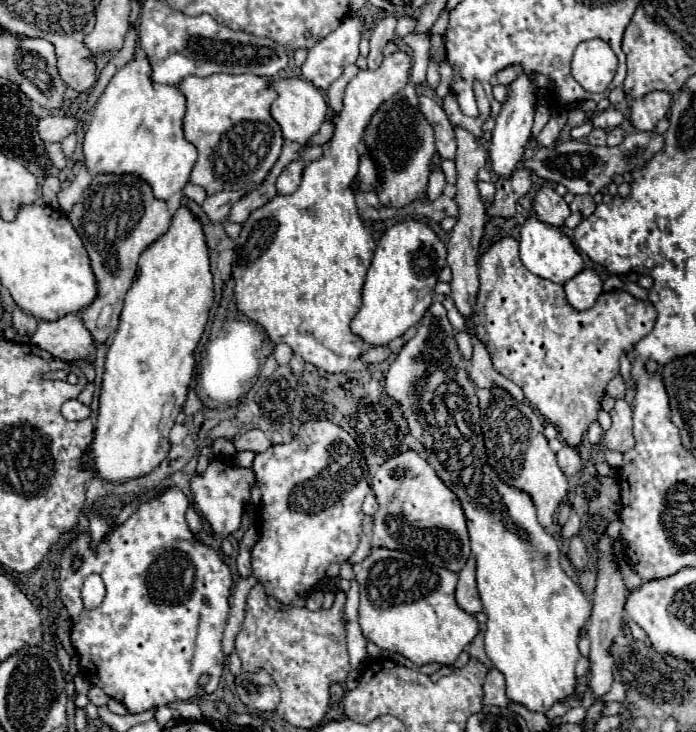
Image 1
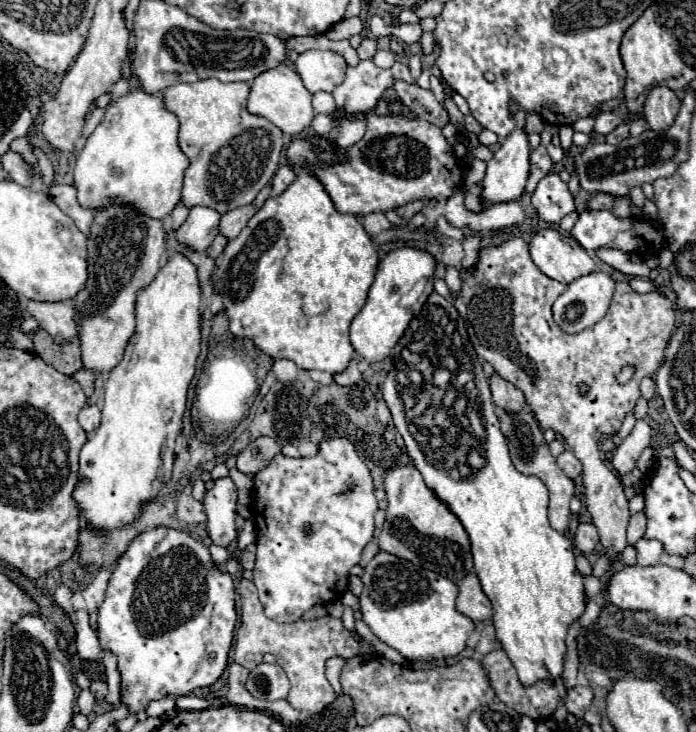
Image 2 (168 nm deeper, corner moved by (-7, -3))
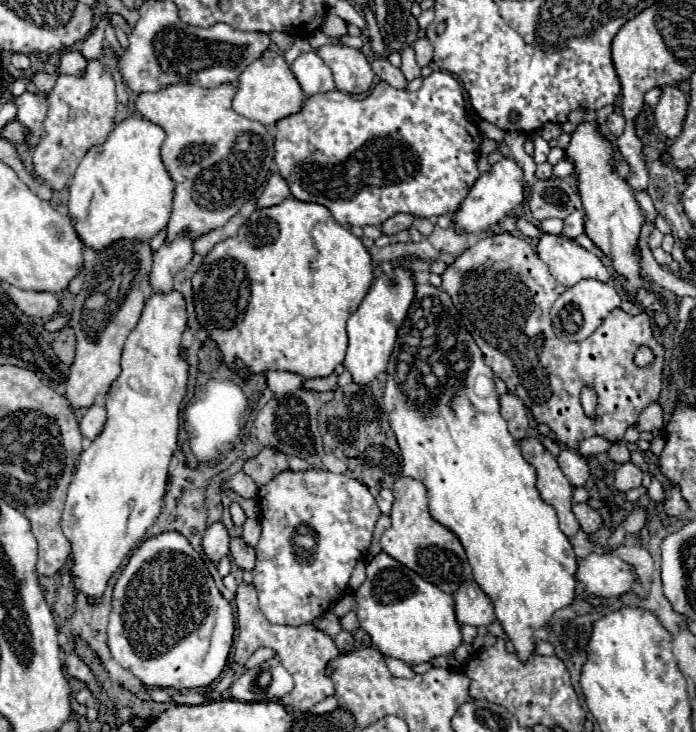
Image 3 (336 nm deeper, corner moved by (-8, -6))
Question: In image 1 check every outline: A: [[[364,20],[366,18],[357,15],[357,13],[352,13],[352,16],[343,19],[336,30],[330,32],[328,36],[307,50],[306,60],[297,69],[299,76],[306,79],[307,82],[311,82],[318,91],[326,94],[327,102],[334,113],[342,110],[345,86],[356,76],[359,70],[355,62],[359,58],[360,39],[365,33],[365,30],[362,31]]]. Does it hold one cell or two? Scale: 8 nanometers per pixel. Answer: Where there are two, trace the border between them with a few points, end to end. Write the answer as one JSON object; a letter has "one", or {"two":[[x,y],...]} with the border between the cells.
{"A":{"two":[[355,63],[350,63],[324,92]]}}

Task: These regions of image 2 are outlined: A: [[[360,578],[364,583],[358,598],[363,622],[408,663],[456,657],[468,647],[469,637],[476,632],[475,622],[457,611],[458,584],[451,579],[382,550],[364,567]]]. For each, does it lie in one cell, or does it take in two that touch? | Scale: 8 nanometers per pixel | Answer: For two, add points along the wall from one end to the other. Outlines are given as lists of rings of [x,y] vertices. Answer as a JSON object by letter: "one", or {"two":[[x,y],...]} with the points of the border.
{"A":"one"}

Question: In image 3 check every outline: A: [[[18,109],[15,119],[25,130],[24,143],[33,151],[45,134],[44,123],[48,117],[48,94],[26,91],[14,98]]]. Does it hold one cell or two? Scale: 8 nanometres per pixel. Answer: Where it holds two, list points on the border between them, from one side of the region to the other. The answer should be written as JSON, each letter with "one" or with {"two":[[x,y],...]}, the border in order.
{"A":"one"}

